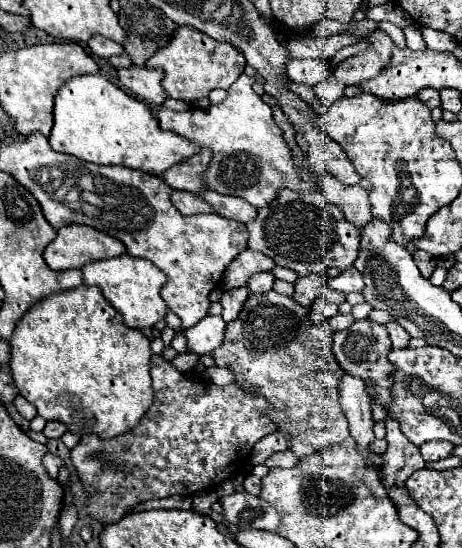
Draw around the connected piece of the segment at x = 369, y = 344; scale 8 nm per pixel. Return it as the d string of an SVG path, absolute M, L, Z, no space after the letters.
M369 319L355 321L347 331L333 333L333 351L335 351L335 357L341 365L341 369L353 377L361 377L369 389L369 397L379 399L383 409L387 411L389 403L391 403L391 381L389 381L389 377L395 371L395 367L387 359L387 355L391 351L391 341L389 341L389 333L387 333L385 325L371 323Z

